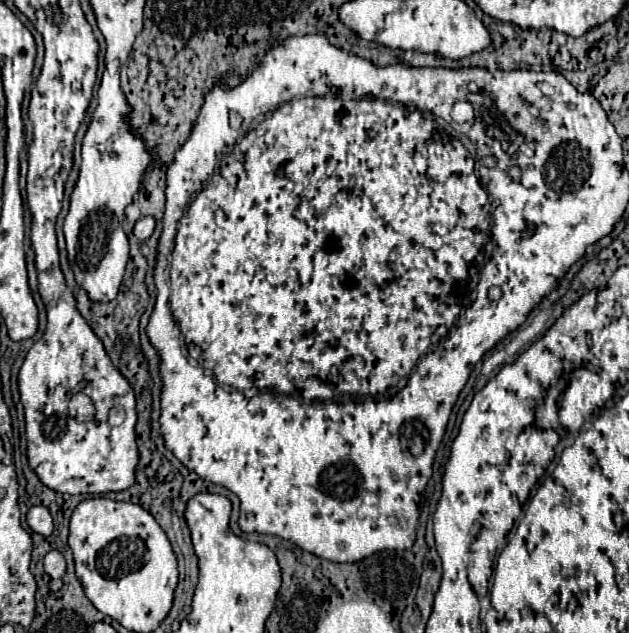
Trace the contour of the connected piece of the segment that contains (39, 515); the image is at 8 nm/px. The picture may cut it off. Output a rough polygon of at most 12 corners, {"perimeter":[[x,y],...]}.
{"perimeter":[[45,506],[27,512],[27,524],[33,532],[49,536],[53,520]]}

